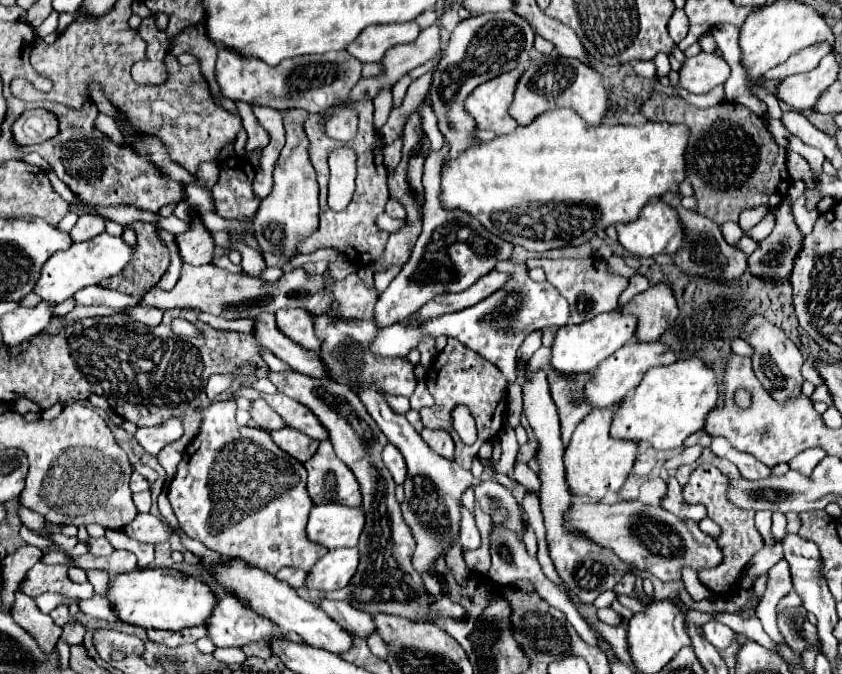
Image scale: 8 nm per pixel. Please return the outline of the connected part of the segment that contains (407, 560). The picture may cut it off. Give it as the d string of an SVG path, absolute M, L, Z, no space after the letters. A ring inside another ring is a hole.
M296 371L270 373L268 377L280 393L300 401L302 405L312 409L312 413L316 413L316 417L330 433L330 441L334 445L336 455L348 465L348 469L352 469L362 489L362 509L366 515L366 527L358 543L360 565L356 575L344 589L326 593L326 597L348 601L352 607L366 613L388 613L408 619L428 619L430 605L434 601L428 595L420 573L412 567L412 553L416 549L416 541L408 525L404 523L400 503L394 497L396 483L380 459L380 449L388 443L384 433L366 413L360 399L340 383L306 377Z

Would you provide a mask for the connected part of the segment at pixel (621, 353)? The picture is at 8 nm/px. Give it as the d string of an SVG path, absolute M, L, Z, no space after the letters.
M628 341L624 347L620 347L614 355L604 359L598 369L594 371L594 377L590 383L586 383L586 401L594 407L608 407L620 401L628 391L636 389L636 385L642 381L644 373L652 367L658 365L668 365L678 359L678 353L672 353L668 345L662 341L652 341L652 343L642 343L642 341Z

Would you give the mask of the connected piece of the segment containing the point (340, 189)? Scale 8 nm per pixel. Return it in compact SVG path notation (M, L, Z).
M340 147L332 151L328 165L328 206L334 211L340 211L348 206L355 190L356 151L350 147Z

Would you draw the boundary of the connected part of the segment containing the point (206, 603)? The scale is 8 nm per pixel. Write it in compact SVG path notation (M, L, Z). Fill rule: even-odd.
M142 569L116 575L108 587L108 599L118 611L118 619L144 629L184 629L204 625L216 607L216 593L198 577L186 577L180 571Z

